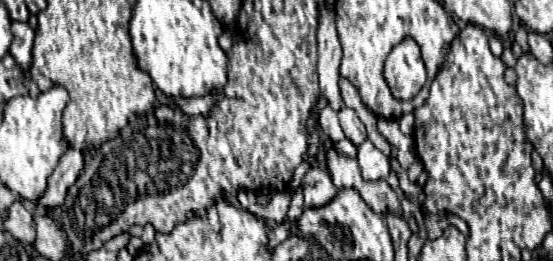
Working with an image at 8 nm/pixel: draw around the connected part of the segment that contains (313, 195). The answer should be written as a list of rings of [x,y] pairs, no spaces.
[[[312,166],[304,180],[302,180],[302,188],[304,188],[304,200],[308,208],[320,208],[324,204],[328,204],[334,196],[336,196],[336,186],[332,184],[332,178],[326,170],[320,170],[318,166]]]

